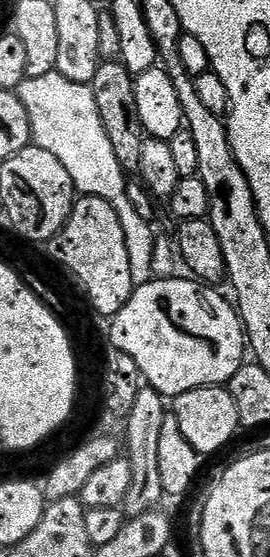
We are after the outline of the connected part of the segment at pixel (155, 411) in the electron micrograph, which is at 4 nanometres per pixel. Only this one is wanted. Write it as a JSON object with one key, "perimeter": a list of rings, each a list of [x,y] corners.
{"perimeter":[[[143,386],[137,394],[133,403],[133,410],[125,419],[127,425],[127,444],[125,440],[125,455],[127,461],[133,466],[133,483],[129,486],[129,494],[125,498],[122,510],[128,517],[140,516],[146,512],[158,509],[162,500],[165,500],[163,483],[161,482],[161,461],[160,461],[160,443],[161,426],[165,426],[165,418],[169,414],[169,404],[163,395],[157,389],[150,386]]]}

